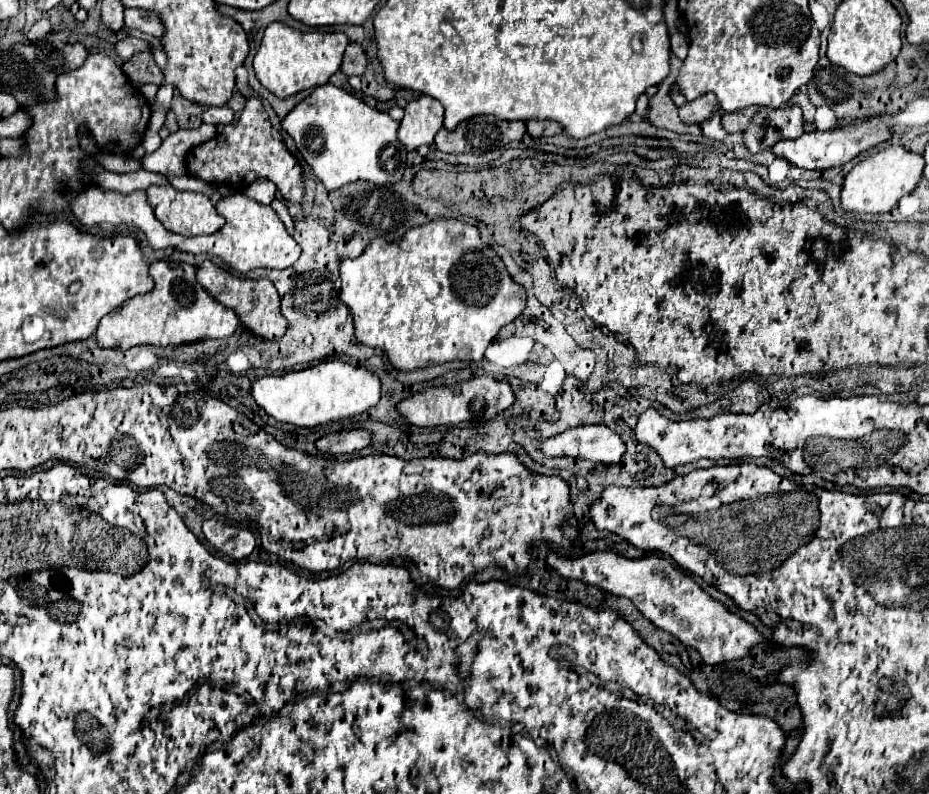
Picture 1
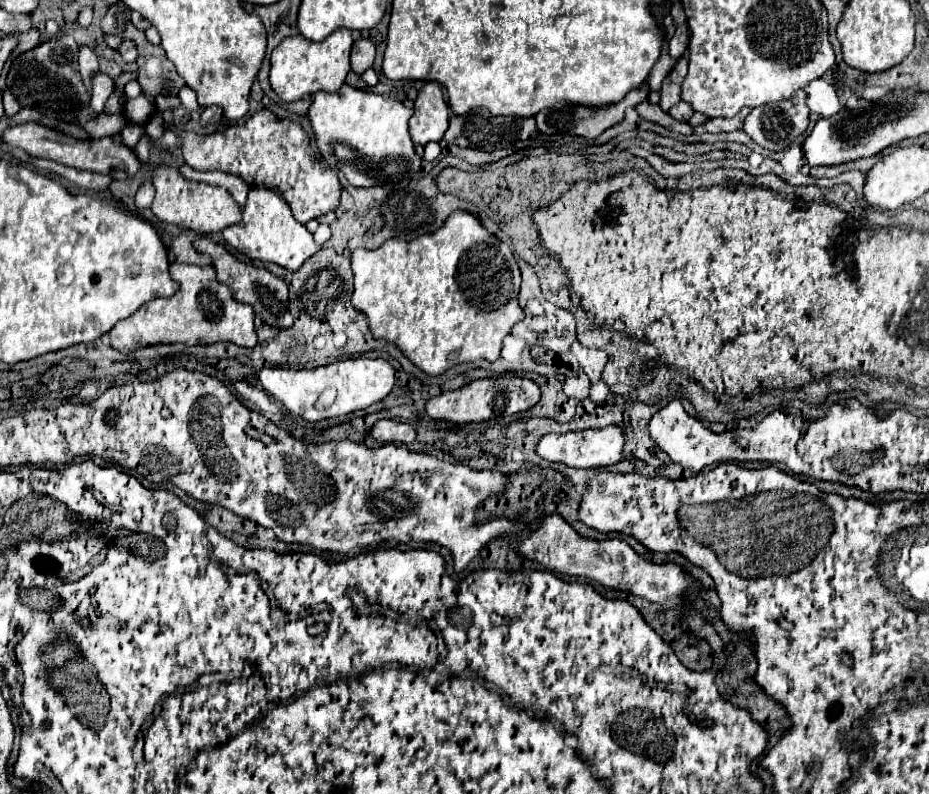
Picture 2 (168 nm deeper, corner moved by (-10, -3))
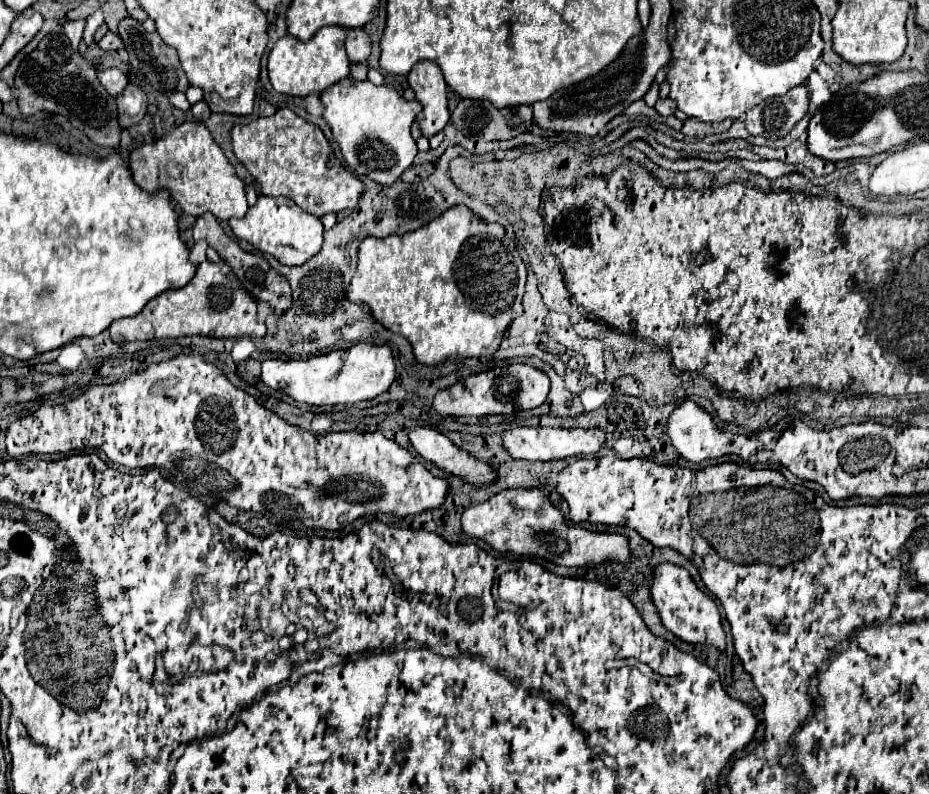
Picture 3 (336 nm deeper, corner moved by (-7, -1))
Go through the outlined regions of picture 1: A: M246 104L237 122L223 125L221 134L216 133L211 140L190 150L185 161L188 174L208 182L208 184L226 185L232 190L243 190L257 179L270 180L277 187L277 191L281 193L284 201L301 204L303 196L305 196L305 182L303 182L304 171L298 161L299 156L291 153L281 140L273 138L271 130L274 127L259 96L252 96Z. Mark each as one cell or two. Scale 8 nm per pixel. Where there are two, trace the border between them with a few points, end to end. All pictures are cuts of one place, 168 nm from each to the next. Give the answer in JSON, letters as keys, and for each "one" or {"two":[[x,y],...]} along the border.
{"A":"one"}

